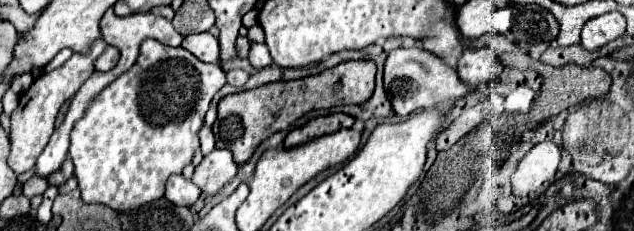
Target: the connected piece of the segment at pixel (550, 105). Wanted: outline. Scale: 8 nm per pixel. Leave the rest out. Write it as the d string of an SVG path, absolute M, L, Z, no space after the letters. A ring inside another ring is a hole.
M534 61L532 67L542 75L542 87L538 93L538 113L546 115L558 115L560 111L568 109L570 105L582 103L586 99L602 97L608 93L612 77L598 67L580 67L580 65L564 65L564 67L550 67L540 61Z

